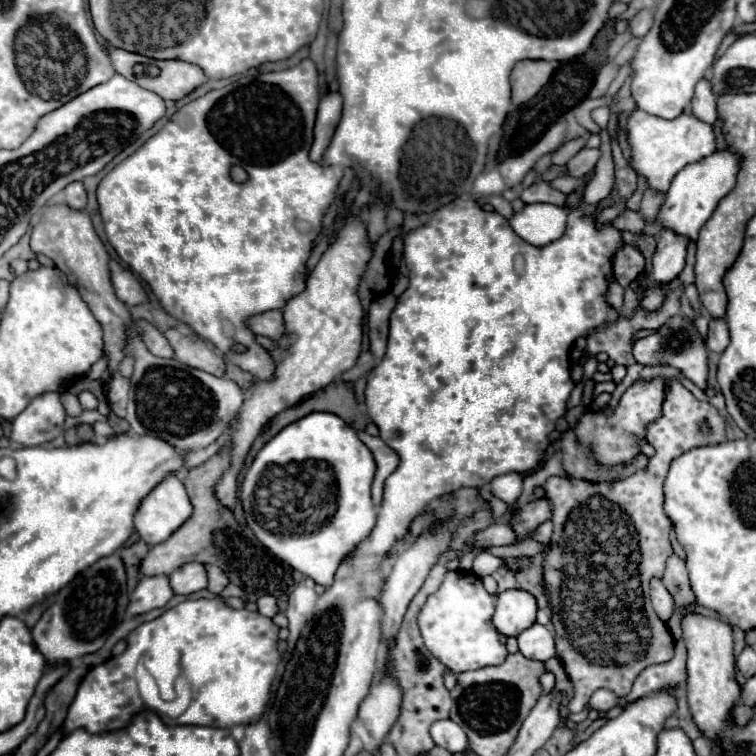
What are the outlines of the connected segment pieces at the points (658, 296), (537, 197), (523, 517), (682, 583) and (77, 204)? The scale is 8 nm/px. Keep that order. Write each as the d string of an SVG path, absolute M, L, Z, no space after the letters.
M648 289L648 291L644 293L642 305L644 305L648 311L654 311L654 309L658 309L658 307L660 307L662 299L664 299L664 293L662 293L660 289Z
M540 181L540 183L534 183L532 188L530 188L527 193L526 189L523 190L521 194L521 199L526 204L531 203L556 203L560 207L566 205L566 195L552 189L548 183Z
M536 499L536 501L530 501L524 507L520 507L510 519L510 525L516 531L516 543L532 539L534 531L546 519L550 519L550 505L546 499Z
M672 555L672 557L668 559L662 581L664 581L666 589L672 593L674 601L676 601L676 607L694 603L694 593L692 593L690 583L688 583L686 563L684 563L682 559L678 559L676 555Z
M80 181L64 187L54 199L60 199L64 205L68 205L70 209L84 209L86 207L86 191L84 185Z

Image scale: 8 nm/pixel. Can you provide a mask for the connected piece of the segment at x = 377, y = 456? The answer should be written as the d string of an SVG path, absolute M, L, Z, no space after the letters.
M364 431L358 433L360 441L372 451L374 461L376 461L376 475L374 475L374 483L372 483L372 501L376 507L380 507L382 501L382 487L386 477L396 469L398 465L398 455L380 439L380 437L370 437Z

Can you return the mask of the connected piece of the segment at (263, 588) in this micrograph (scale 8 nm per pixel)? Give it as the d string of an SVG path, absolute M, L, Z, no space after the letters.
M222 449L204 465L188 471L184 487L192 501L194 513L180 529L176 529L176 533L172 533L172 537L168 537L168 541L154 545L148 551L148 555L140 563L140 573L146 577L170 575L180 565L186 565L192 561L214 563L224 569L230 583L244 589L246 593L280 595L280 593L292 591L296 585L294 571L286 563L276 559L264 545L260 545L260 541L254 537L254 533L248 527L238 525L232 511L222 507L214 497L214 483L218 481L218 477L226 467L228 467L228 451Z

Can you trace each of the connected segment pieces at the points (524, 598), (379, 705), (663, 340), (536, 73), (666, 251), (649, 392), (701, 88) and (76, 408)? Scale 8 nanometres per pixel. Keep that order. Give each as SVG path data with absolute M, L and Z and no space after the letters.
M508 589L498 595L492 615L494 629L504 637L518 637L536 621L536 599L520 589Z
M386 677L386 679L382 679L382 681L378 681L378 683L374 683L370 687L368 697L360 705L358 717L362 719L362 723L366 725L366 729L370 731L370 735L374 739L384 739L386 733L390 731L390 727L394 725L394 721L396 721L396 717L400 713L400 697L402 697L400 687L398 687L398 683L392 677Z
M674 315L670 317L660 329L656 329L652 335L642 337L634 343L634 359L640 365L648 365L648 367L656 367L656 365L670 365L678 371L682 371L682 375L686 379L690 379L692 383L696 383L700 389L706 389L706 379L708 379L708 345L706 339L700 335L700 331L696 329L694 321L684 317L684 315Z
M518 61L510 73L512 103L522 105L530 101L552 77L554 65L550 61Z
M664 231L656 253L652 255L654 269L652 269L652 281L654 283L668 283L680 275L684 269L684 259L686 259L686 245L688 239L674 235L670 231Z
M662 381L636 383L622 395L622 399L620 399L620 403L612 415L606 415L602 411L584 413L582 419L578 421L578 425L574 427L580 443L592 447L602 465L630 461L634 455L638 455L638 443L636 443L638 437L644 437L648 423L660 417L660 409L662 409L662 401L664 401L664 389L666 387Z
M700 79L696 85L696 93L690 101L692 117L700 117L700 121L708 125L716 125L716 95L710 91L710 83Z
M66 391L66 415L70 415L70 417L82 415L82 407L78 403L78 397L72 395L72 393L68 393L68 391Z

